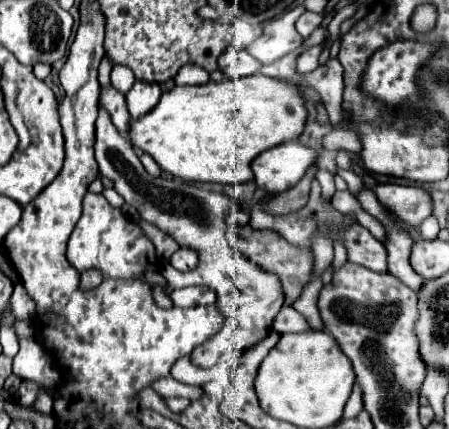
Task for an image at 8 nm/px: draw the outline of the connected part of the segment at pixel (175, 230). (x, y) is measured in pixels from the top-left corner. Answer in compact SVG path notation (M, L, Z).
M104 107L98 109L94 155L100 173L114 181L114 189L126 199L128 205L134 205L134 209L140 213L142 219L166 231L180 245L194 247L200 253L200 265L194 271L182 273L170 264L165 264L160 271L172 287L180 289L190 285L206 285L216 293L218 311L222 315L222 327L218 329L218 333L214 333L212 339L198 345L190 353L192 363L202 369L210 369L222 361L228 349L230 353L236 353L262 341L272 331L274 317L284 305L282 285L278 277L274 277L272 273L262 273L262 269L246 261L246 257L242 257L236 249L228 247L226 215L232 205L232 199L222 193L198 189L180 179L176 181L148 175L138 155L134 153L130 141L118 133Z

